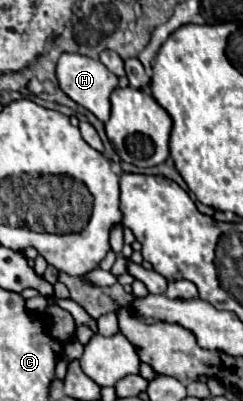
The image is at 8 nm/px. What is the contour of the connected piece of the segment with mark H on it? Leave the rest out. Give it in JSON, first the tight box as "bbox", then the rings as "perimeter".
{"bbox":[57,53,117,121],"perimeter":[[[63,53],[57,61],[57,79],[61,89],[79,105],[83,105],[85,109],[89,109],[99,121],[107,121],[109,113],[111,113],[111,103],[109,103],[109,95],[111,91],[117,87],[117,77],[97,59],[89,59],[85,55],[77,55],[77,53]]]}

